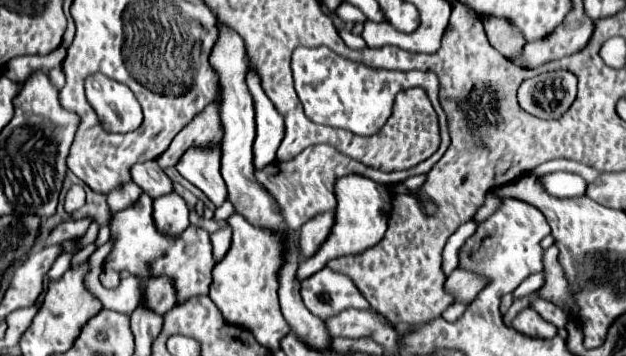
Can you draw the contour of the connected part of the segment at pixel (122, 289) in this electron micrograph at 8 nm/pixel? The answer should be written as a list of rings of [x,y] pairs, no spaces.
[[[111,241],[105,243],[103,247],[99,247],[91,257],[89,257],[89,273],[85,275],[85,287],[91,289],[91,293],[109,309],[115,311],[123,311],[123,313],[131,313],[141,297],[141,281],[137,281],[137,277],[127,277],[119,283],[119,287],[115,289],[105,289],[99,283],[99,273],[101,273],[101,265],[107,257],[107,253],[111,251]]]

